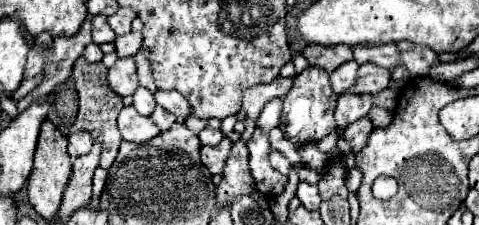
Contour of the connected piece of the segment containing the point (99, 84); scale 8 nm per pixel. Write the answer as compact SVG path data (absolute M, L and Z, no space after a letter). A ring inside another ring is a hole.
M84 58L76 60L74 74L72 74L72 78L76 82L76 90L78 90L79 107L76 122L70 126L70 134L84 130L90 136L94 136L92 140L102 146L100 168L110 168L114 164L118 148L122 144L122 136L116 126L116 116L120 114L124 104L122 104L122 96L116 96L116 92L112 92L112 88L108 86L106 74L108 74L108 68L102 62L88 64Z

